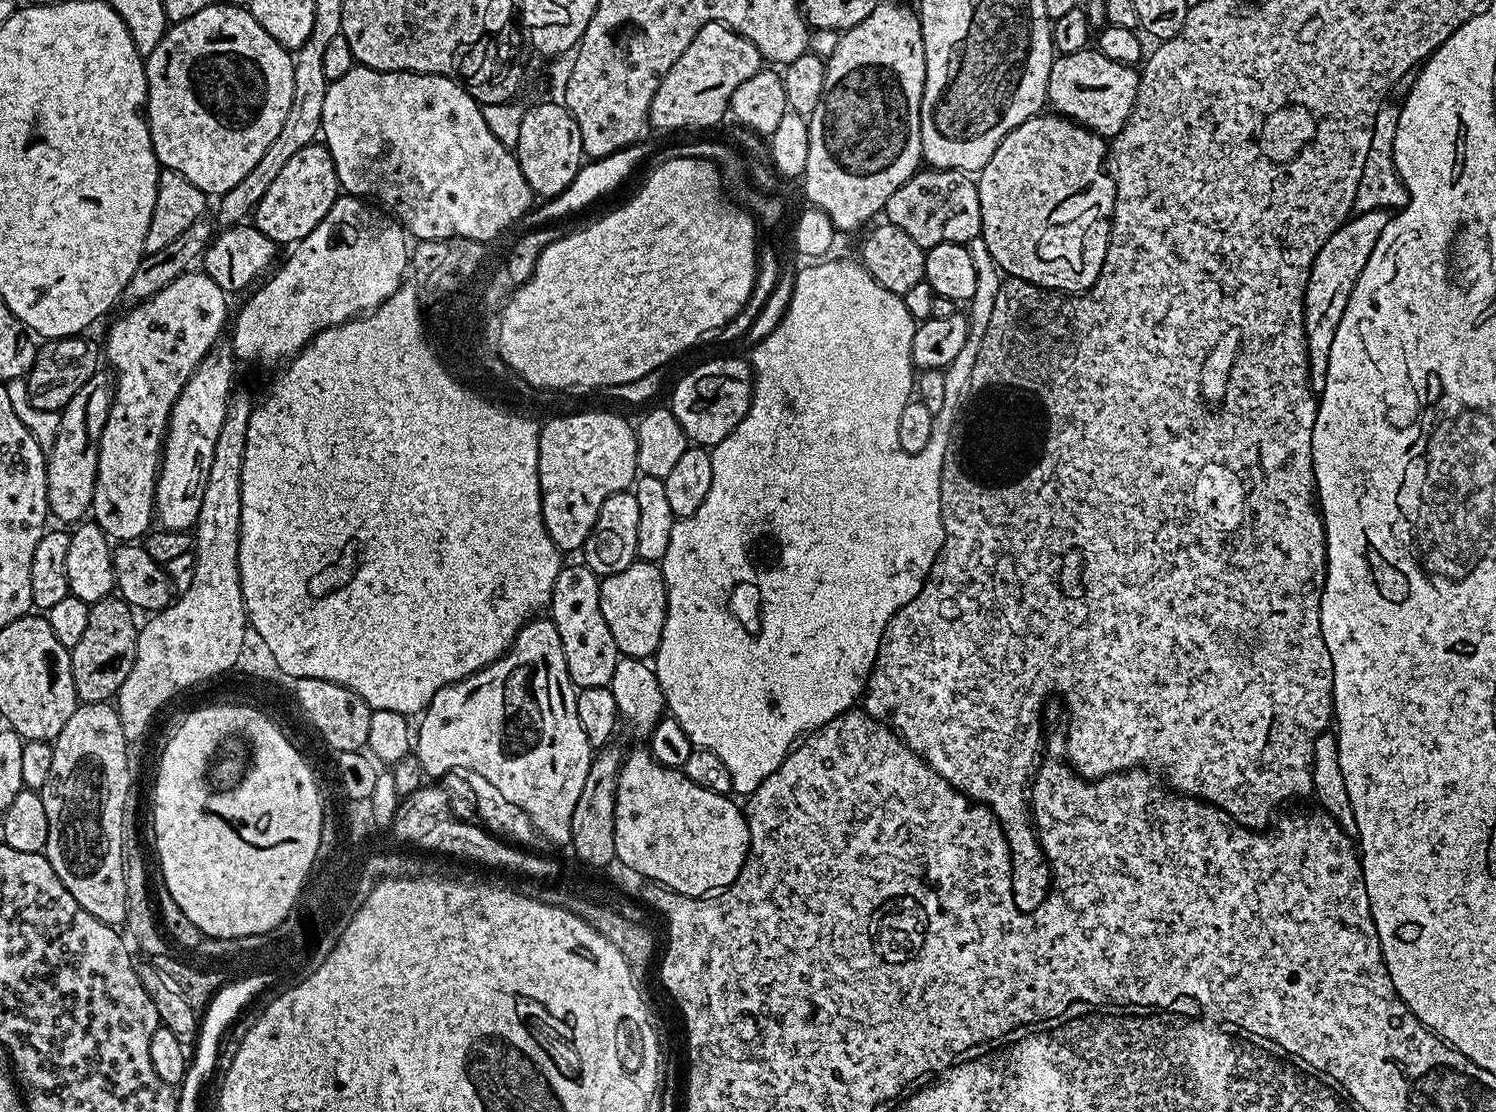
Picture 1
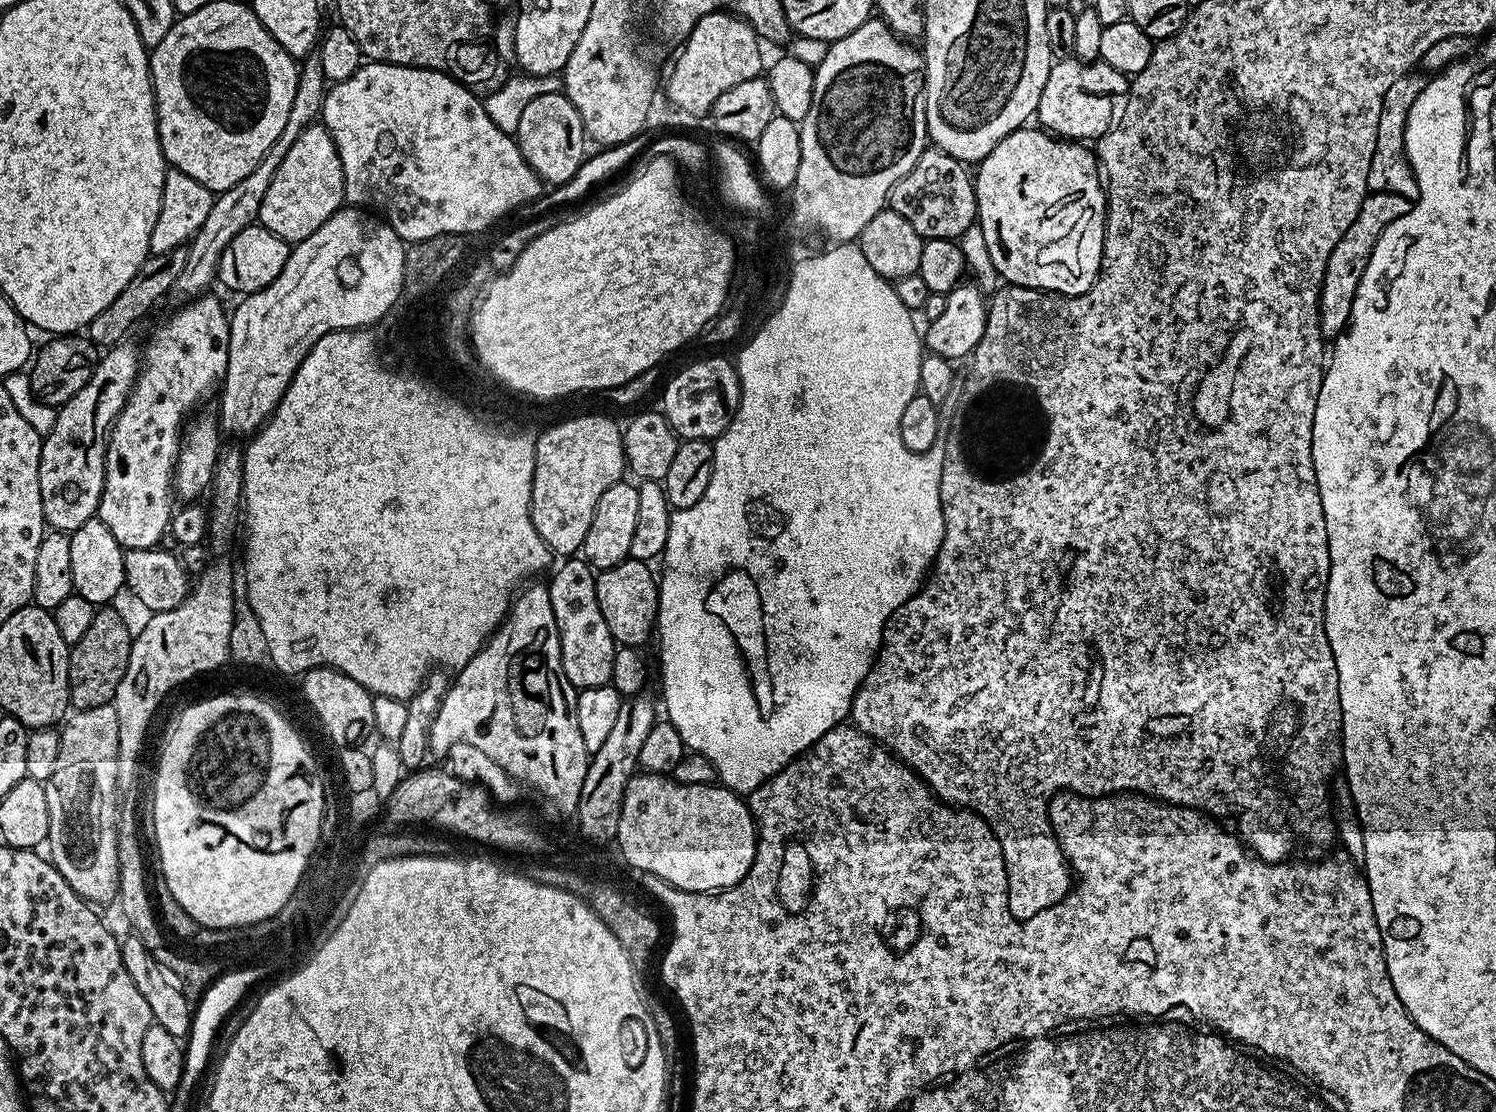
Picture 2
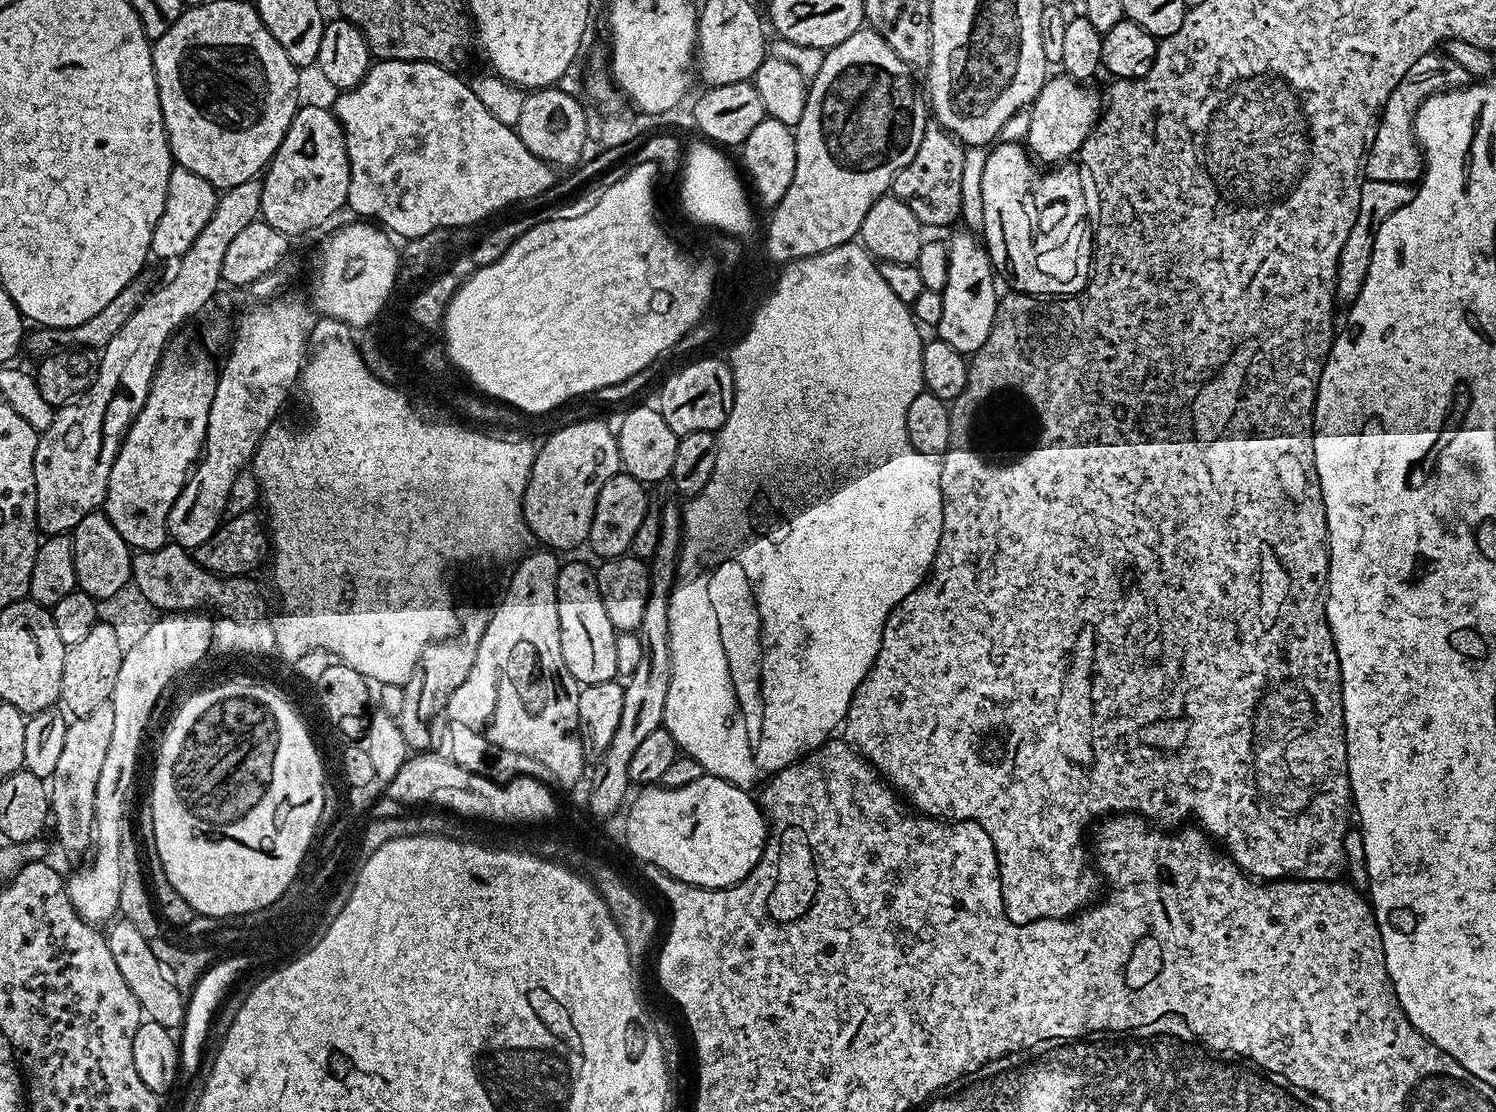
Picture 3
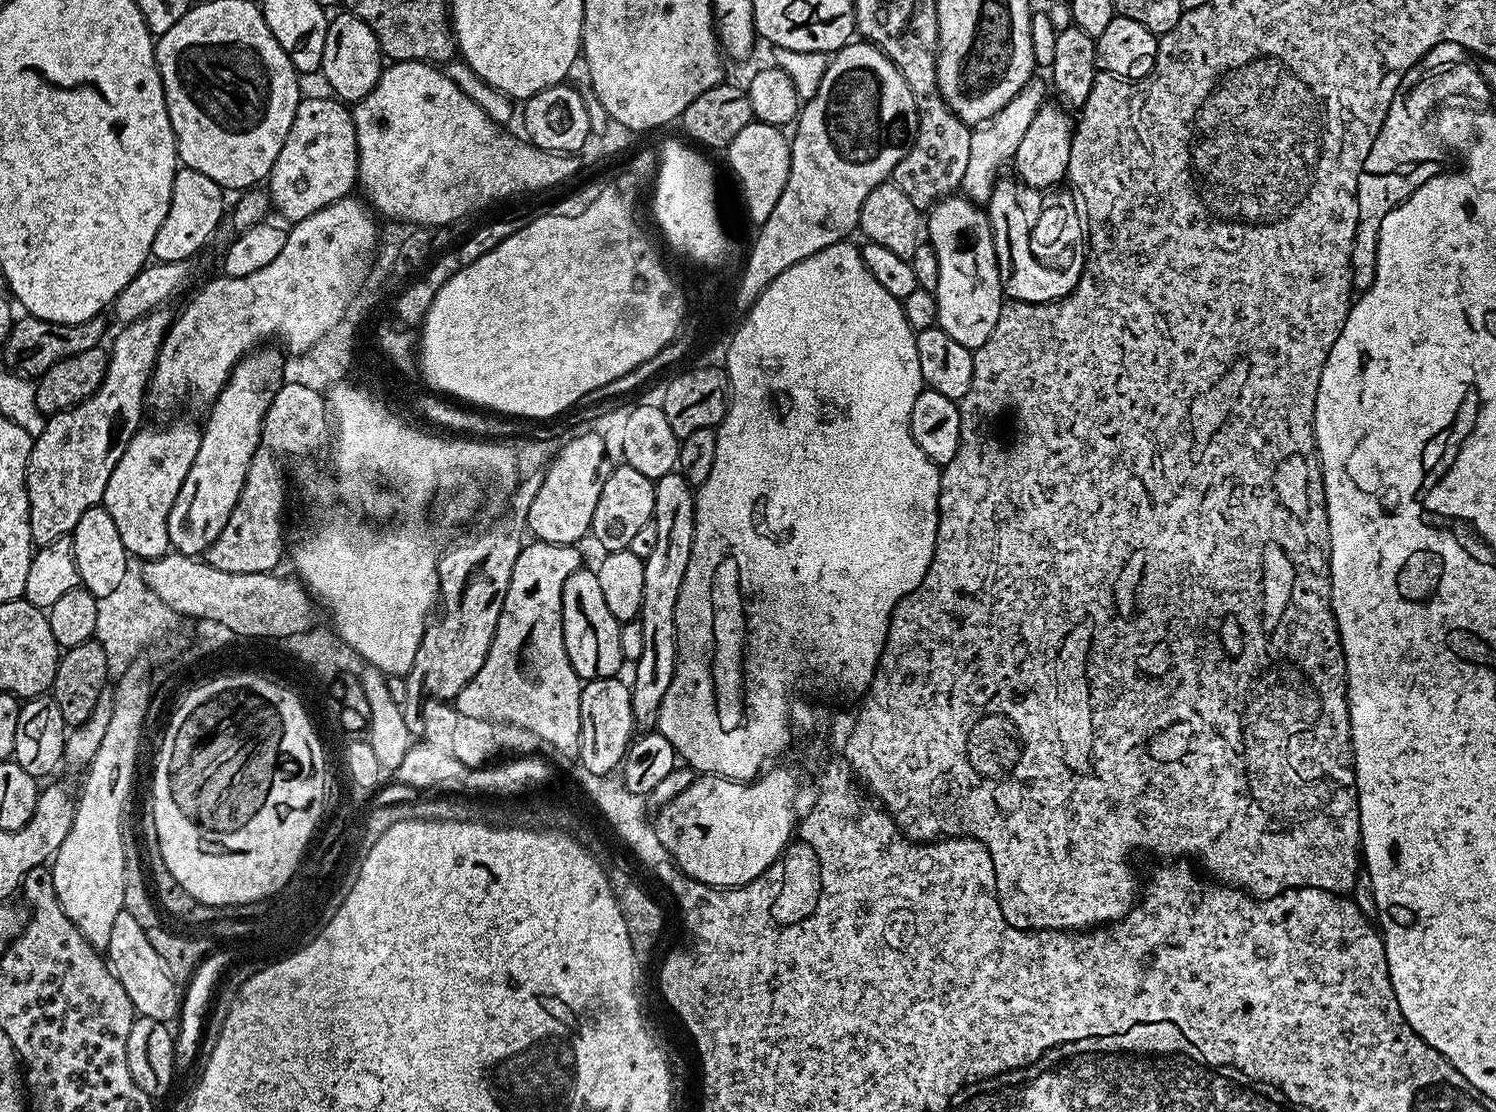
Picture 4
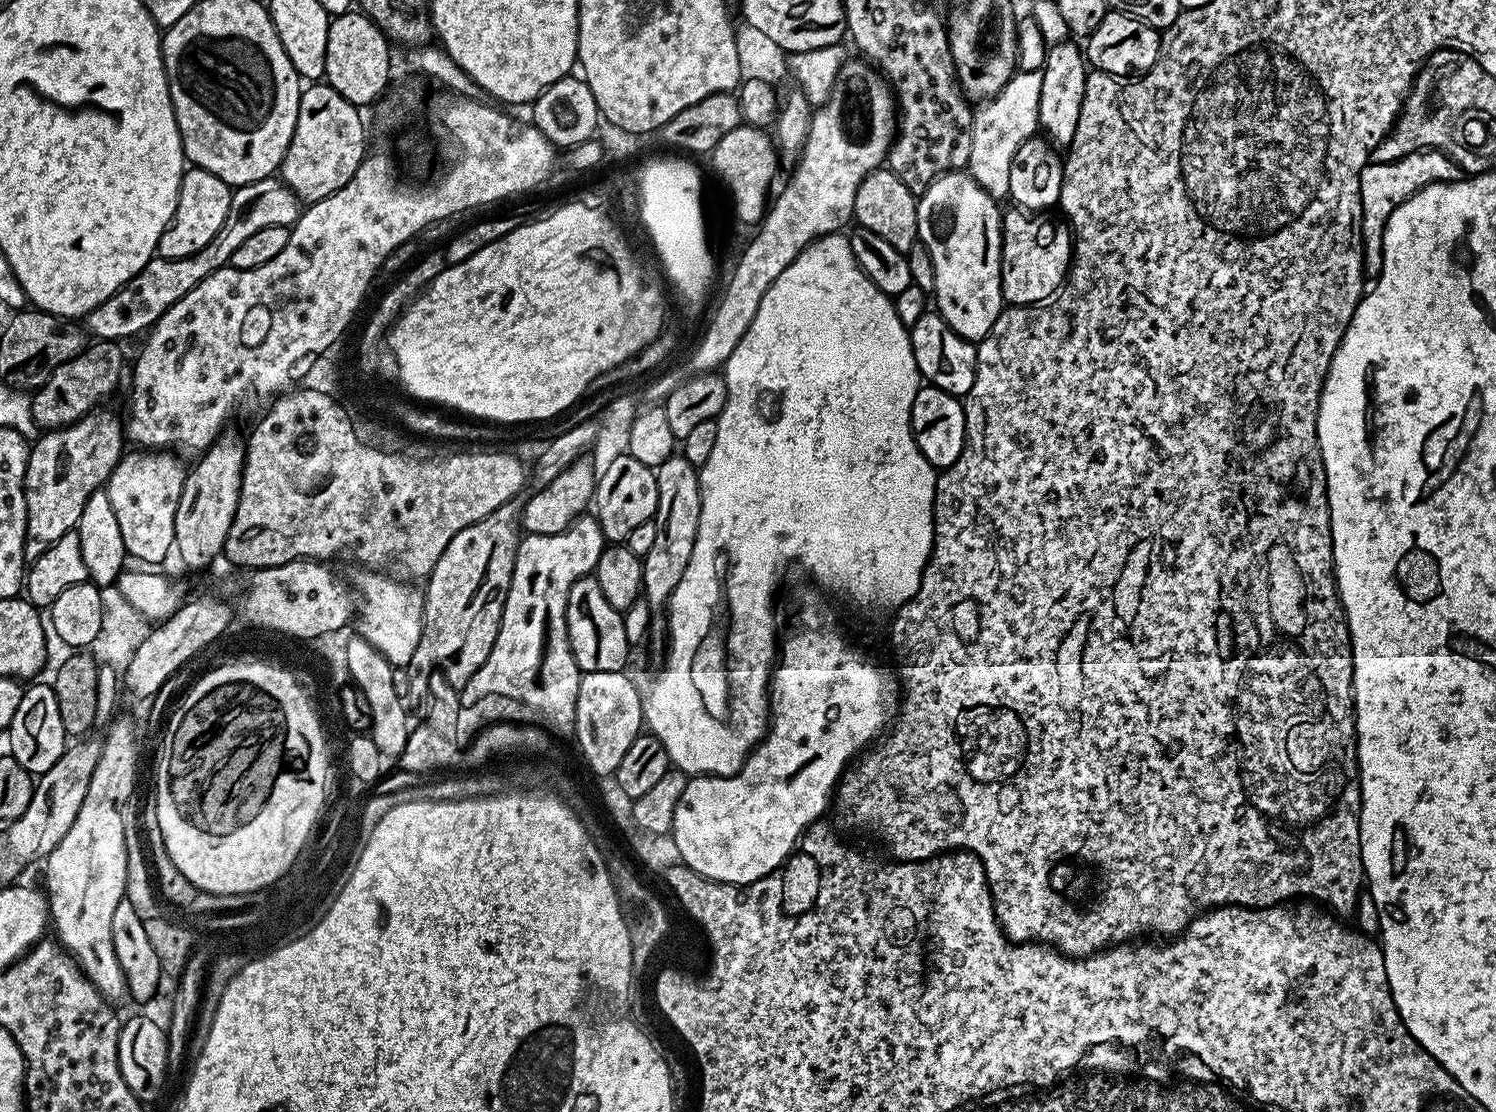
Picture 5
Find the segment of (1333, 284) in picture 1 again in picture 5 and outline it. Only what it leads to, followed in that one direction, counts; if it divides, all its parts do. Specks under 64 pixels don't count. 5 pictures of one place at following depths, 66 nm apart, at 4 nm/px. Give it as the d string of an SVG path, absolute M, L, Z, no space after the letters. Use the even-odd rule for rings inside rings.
M1425 148L1423 152L1406 154L1394 162L1369 164L1360 175L1360 201L1362 202L1362 222L1360 239L1364 241L1364 275L1375 277L1382 270L1382 242L1386 222L1402 202L1420 192L1427 184L1446 184L1449 180L1461 179L1460 165L1454 163L1451 156L1438 148Z

